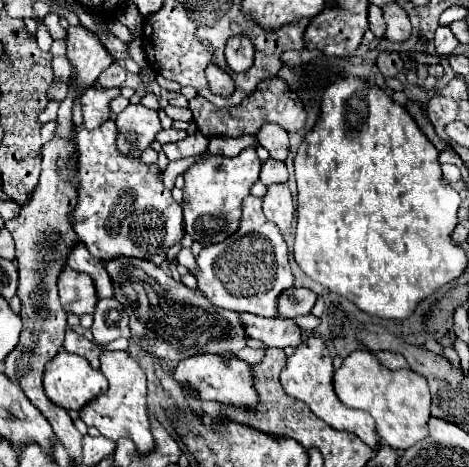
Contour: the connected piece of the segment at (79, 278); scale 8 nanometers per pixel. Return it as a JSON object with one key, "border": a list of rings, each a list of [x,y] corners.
{"border":[[[65,265],[59,271],[57,287],[59,287],[61,305],[65,311],[71,311],[75,315],[95,311],[95,305],[97,305],[95,283],[87,273],[79,273],[69,265]]]}

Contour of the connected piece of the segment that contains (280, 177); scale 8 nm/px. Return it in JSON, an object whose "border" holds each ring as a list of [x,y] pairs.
{"border":[[[267,159],[261,165],[261,183],[263,185],[273,185],[273,183],[285,183],[287,181],[287,167],[283,161],[277,159]]]}

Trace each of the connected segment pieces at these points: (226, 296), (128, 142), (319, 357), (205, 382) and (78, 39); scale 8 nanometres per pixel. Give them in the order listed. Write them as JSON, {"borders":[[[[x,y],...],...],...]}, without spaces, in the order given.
{"borders":[[[[249,195],[243,203],[243,217],[237,235],[217,243],[215,247],[205,247],[197,257],[199,267],[199,289],[207,299],[223,309],[237,313],[253,313],[259,317],[275,315],[277,295],[293,287],[293,273],[289,269],[287,245],[279,227],[269,223],[261,211],[261,199]]],[[[127,105],[115,119],[117,123],[117,147],[125,155],[139,159],[141,151],[151,145],[155,135],[161,131],[161,121],[157,111],[147,109],[145,105]]],[[[309,337],[307,341],[303,341],[295,353],[291,357],[287,357],[287,365],[281,371],[281,385],[285,389],[287,395],[291,395],[293,399],[299,399],[303,403],[309,405],[309,409],[323,419],[327,425],[331,425],[337,431],[347,431],[357,435],[365,445],[369,445],[371,449],[377,449],[381,445],[381,439],[377,435],[377,427],[373,417],[369,417],[365,411],[357,411],[357,409],[347,409],[335,395],[333,389],[333,365],[331,365],[331,357],[329,351],[325,347],[325,343],[317,337]]],[[[195,355],[193,359],[183,359],[177,365],[173,377],[175,381],[185,383],[191,389],[191,393],[203,401],[215,401],[225,407],[239,407],[249,411],[255,411],[259,403],[259,395],[253,385],[253,369],[249,363],[237,357],[225,361],[221,355]]],[[[83,25],[67,29],[67,59],[77,69],[77,89],[81,93],[115,61],[99,37]]]]}

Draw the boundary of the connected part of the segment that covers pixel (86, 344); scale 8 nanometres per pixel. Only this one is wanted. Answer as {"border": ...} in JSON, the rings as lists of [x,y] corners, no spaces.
{"border":[[[67,329],[65,331],[65,341],[63,341],[63,347],[65,351],[69,353],[75,353],[75,355],[81,355],[89,361],[89,365],[93,369],[99,369],[99,355],[101,355],[101,347],[81,335],[77,335],[73,329]]]}

